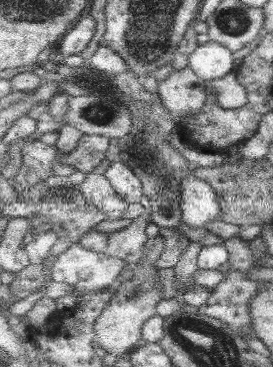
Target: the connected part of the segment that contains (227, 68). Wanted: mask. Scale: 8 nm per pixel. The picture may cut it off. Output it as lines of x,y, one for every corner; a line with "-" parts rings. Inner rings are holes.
210,39
192,54
190,67
204,81
220,82
226,76
236,73
235,54
220,42

